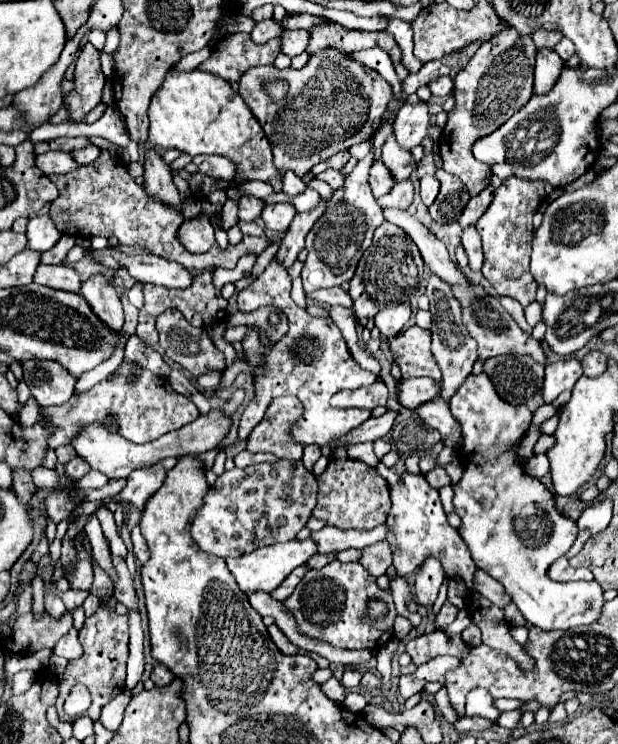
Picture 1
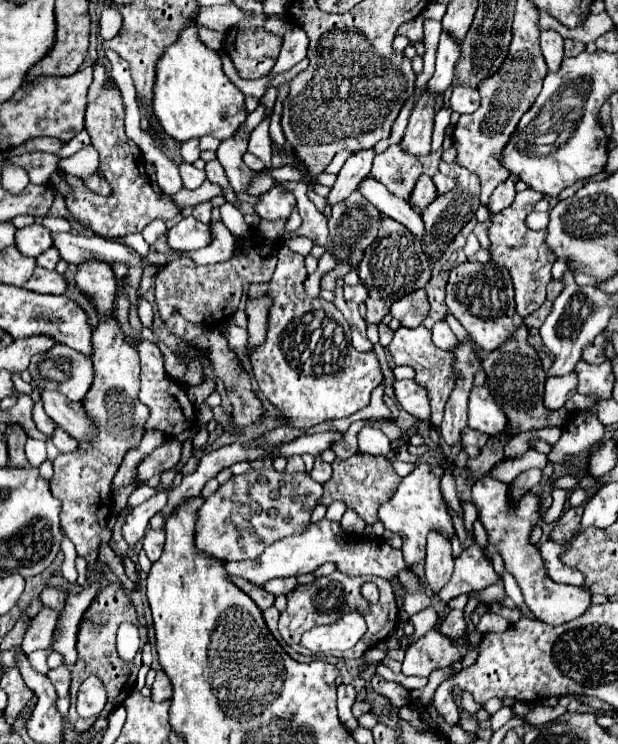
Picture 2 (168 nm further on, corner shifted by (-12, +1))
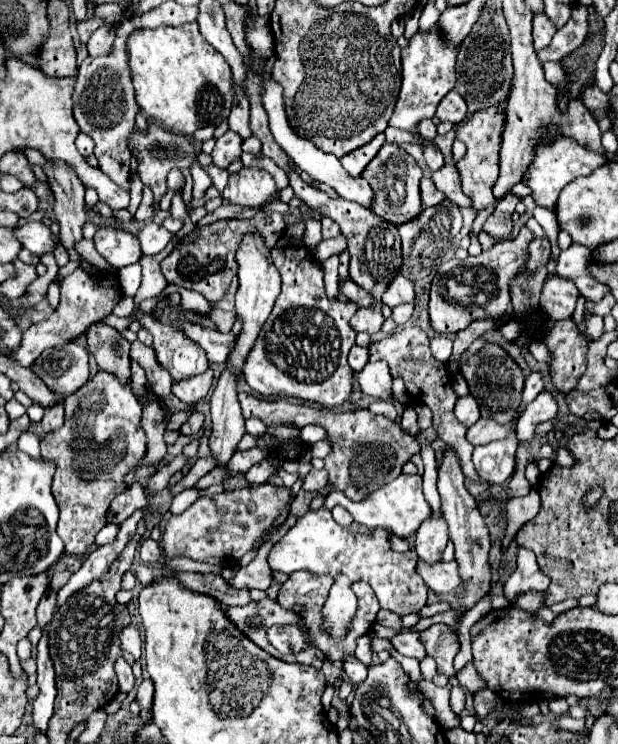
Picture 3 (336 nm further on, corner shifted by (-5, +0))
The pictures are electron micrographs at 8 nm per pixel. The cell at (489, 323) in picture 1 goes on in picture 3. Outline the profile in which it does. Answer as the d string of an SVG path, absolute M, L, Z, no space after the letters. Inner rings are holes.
M521 228L515 240L497 242L491 250L465 260L449 260L437 270L429 290L429 320L437 334L455 334L465 330L471 320L501 316L509 306L509 278L527 264L527 246L535 238L529 228Z

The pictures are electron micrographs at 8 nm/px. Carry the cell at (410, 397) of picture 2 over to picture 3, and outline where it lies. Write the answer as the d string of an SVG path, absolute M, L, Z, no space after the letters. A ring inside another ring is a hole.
M369 362L359 374L357 374L357 382L361 392L379 398L379 400L387 400L393 402L391 396L391 374L389 374L389 366L385 362Z

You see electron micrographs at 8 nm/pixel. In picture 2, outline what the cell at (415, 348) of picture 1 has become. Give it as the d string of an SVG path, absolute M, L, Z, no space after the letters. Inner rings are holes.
M420 325L416 329L396 329L394 331L394 339L392 343L388 345L388 351L394 359L396 365L410 365L414 371L416 371L416 381L428 389L428 395L430 395L430 423L434 423L436 427L440 427L442 423L442 413L444 413L444 405L448 401L448 395L454 387L454 381L456 381L456 373L452 371L452 355L448 351L440 351L432 339L430 339L430 331Z

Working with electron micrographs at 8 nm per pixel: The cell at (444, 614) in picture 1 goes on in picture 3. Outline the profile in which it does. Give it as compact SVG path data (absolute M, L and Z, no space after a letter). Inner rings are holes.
M433 624L419 636L427 654L435 658L437 668L445 672L445 676L449 678L455 676L453 658L459 652L459 642L457 642L457 636L451 632L451 628L447 624Z

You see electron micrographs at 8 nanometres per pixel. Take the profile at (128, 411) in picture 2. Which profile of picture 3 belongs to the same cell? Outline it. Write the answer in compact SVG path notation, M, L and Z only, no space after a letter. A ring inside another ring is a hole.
M99 370L97 376L93 376L85 386L81 386L73 396L67 396L65 402L65 422L57 432L49 432L41 440L41 456L53 458L57 464L55 476L53 476L53 496L59 506L59 524L57 534L61 536L65 544L65 554L83 554L89 546L95 542L95 534L107 524L105 514L109 510L111 500L127 486L125 476L143 464L145 452L147 452L147 436L141 428L141 404L131 392L131 386L123 386L115 376L109 372ZM81 456L93 456L93 466L101 464L101 474L95 476L95 480L81 478L81 472L77 470L77 464L81 462Z

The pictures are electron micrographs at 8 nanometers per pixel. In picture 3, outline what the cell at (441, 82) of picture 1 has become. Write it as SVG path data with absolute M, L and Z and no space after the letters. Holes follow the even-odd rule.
M451 90L441 102L439 102L439 108L437 108L437 118L441 122L451 122L451 124L459 124L467 114L467 106L465 106L465 100L455 92Z

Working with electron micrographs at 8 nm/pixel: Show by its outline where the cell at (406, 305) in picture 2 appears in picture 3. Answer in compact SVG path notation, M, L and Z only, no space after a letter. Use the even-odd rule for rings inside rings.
M397 276L387 286L387 290L383 294L383 304L387 304L389 308L395 308L397 304L403 304L403 302L415 302L413 282L407 280L405 276Z

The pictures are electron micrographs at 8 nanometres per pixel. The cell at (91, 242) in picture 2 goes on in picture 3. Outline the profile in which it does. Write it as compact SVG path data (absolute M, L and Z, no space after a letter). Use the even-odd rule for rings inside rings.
M25 222L13 228L13 234L17 236L19 244L23 248L27 248L33 254L43 254L43 252L53 252L55 242L53 236L49 232L47 226L43 226L41 222Z

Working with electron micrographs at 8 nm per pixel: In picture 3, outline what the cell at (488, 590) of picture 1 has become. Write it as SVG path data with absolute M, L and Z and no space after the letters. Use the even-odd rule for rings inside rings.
M417 560L417 574L435 594L449 594L461 586L461 576L455 560L437 562L433 566L425 564L423 560Z

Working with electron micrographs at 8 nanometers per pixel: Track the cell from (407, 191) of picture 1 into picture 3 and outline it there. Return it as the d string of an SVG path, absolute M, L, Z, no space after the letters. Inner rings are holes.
M423 178L421 180L421 200L423 200L423 206L437 206L445 200L445 194L437 192L431 178Z

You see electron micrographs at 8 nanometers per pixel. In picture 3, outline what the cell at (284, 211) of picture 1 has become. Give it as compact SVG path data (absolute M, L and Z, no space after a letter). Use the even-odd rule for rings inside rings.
M243 166L237 174L229 176L229 184L223 190L223 198L239 206L259 206L269 202L275 192L275 180L269 172Z

